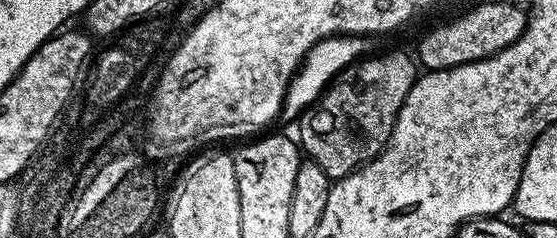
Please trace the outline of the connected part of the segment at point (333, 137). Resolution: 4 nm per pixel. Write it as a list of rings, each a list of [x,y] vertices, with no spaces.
[[[387,49],[364,58],[354,71],[355,76],[348,83],[328,86],[321,98],[297,119],[297,143],[302,154],[310,162],[321,165],[333,181],[344,179],[383,152],[401,113],[401,105],[405,105],[405,97],[409,97],[409,89],[415,84],[417,63],[403,51]]]

